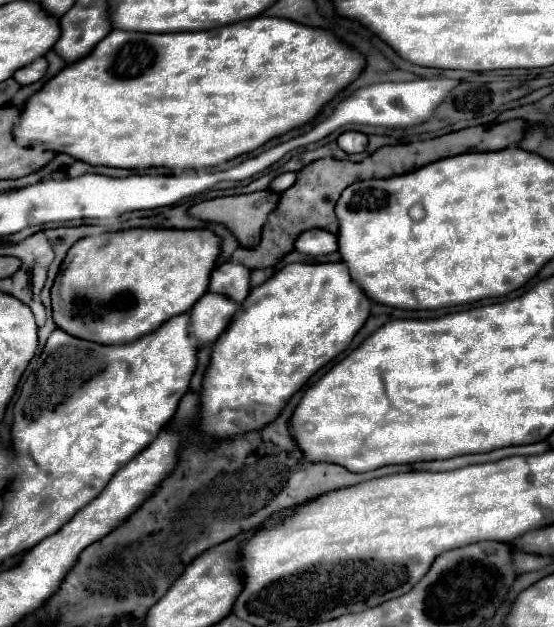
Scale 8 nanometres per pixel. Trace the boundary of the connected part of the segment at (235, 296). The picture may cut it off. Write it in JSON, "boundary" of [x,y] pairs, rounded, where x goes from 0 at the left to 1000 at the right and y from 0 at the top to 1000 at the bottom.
{"boundary":[[[403,419],[392,429],[384,429],[377,445],[377,467],[406,470],[421,477],[428,486],[439,483],[439,477],[449,467],[449,429],[428,419]]]}

